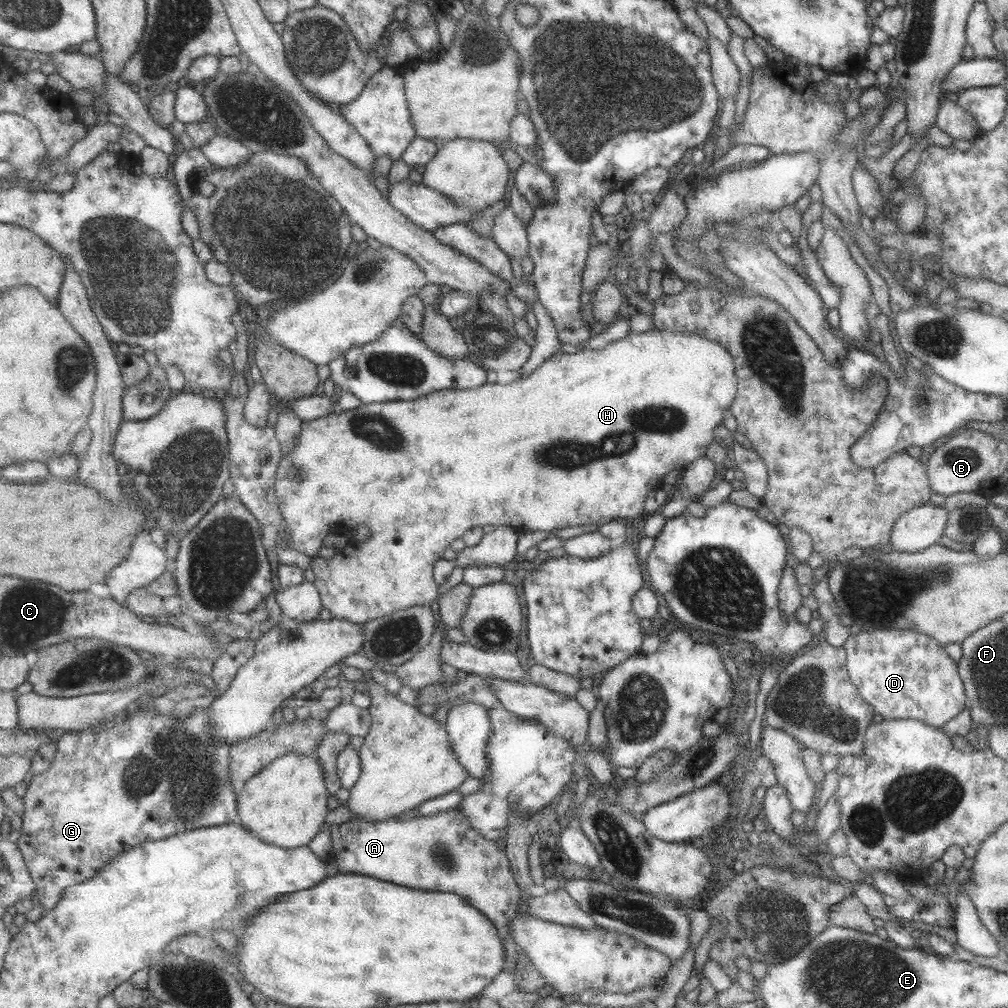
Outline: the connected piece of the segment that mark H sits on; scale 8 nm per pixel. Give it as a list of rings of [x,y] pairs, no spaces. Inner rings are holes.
[[[652,329],[640,333],[627,333],[627,336],[624,336],[620,339],[615,339],[605,345],[601,350],[591,350],[585,348],[585,350],[579,351],[575,354],[567,354],[559,352],[547,362],[543,363],[533,374],[523,377],[523,379],[516,379],[511,383],[501,385],[497,382],[495,383],[485,383],[479,388],[475,389],[445,389],[444,391],[435,391],[428,396],[420,397],[419,399],[405,400],[405,401],[393,401],[393,402],[374,402],[371,404],[361,404],[359,407],[356,407],[351,410],[341,411],[333,414],[328,414],[327,416],[322,416],[321,418],[316,418],[315,420],[304,421],[303,423],[303,434],[299,437],[298,442],[295,444],[292,452],[284,455],[281,459],[281,464],[279,465],[277,482],[276,482],[276,492],[278,496],[278,501],[280,508],[282,510],[284,520],[289,524],[291,532],[293,532],[293,545],[295,549],[305,555],[312,557],[311,560],[311,570],[315,576],[314,583],[317,585],[319,592],[321,593],[322,603],[324,608],[327,608],[331,612],[332,617],[337,617],[340,619],[347,619],[353,621],[354,623],[361,623],[365,625],[371,620],[376,618],[381,618],[382,616],[387,616],[388,614],[393,614],[397,610],[405,610],[405,608],[411,608],[413,606],[436,606],[439,598],[442,595],[443,587],[434,579],[434,570],[436,567],[436,562],[439,559],[443,558],[443,552],[445,548],[449,548],[457,538],[462,538],[462,536],[473,530],[473,528],[487,526],[487,524],[492,524],[495,527],[508,526],[508,527],[517,527],[518,529],[525,531],[536,531],[543,530],[543,532],[555,532],[557,530],[563,530],[563,528],[572,528],[575,526],[585,526],[585,524],[595,524],[600,525],[607,523],[610,520],[625,520],[627,518],[635,518],[638,515],[644,515],[643,511],[643,502],[646,499],[647,492],[651,490],[656,490],[657,488],[662,488],[663,476],[671,470],[678,470],[686,467],[688,464],[691,464],[693,460],[705,455],[707,446],[712,442],[712,437],[714,436],[713,428],[716,429],[717,425],[721,425],[723,420],[723,410],[729,408],[729,404],[733,402],[735,398],[735,392],[737,392],[737,377],[735,377],[735,370],[733,370],[733,359],[731,355],[727,353],[725,348],[721,347],[719,343],[713,342],[711,340],[705,339],[697,333],[678,333],[673,331],[667,331],[665,329]],[[357,524],[363,524],[363,526],[368,526],[370,529],[370,536],[367,540],[358,541],[356,546],[351,546],[351,554],[347,554],[345,550],[339,552],[335,558],[321,558],[316,557],[316,554],[319,554],[319,550],[323,548],[323,538],[329,536],[332,532],[339,532],[343,528],[339,528],[339,525],[345,525],[345,528],[357,528]]]

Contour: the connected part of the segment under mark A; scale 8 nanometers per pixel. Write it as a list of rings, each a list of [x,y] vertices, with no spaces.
[[[449,808],[434,815],[417,815],[411,819],[391,817],[384,821],[369,821],[356,817],[340,824],[332,824],[329,830],[333,842],[329,860],[333,866],[341,868],[341,873],[364,874],[409,888],[455,892],[465,896],[477,910],[489,916],[499,932],[504,931],[521,910],[524,890],[515,879],[506,849],[501,850],[497,841],[485,838],[473,828],[471,819],[461,809]]]

